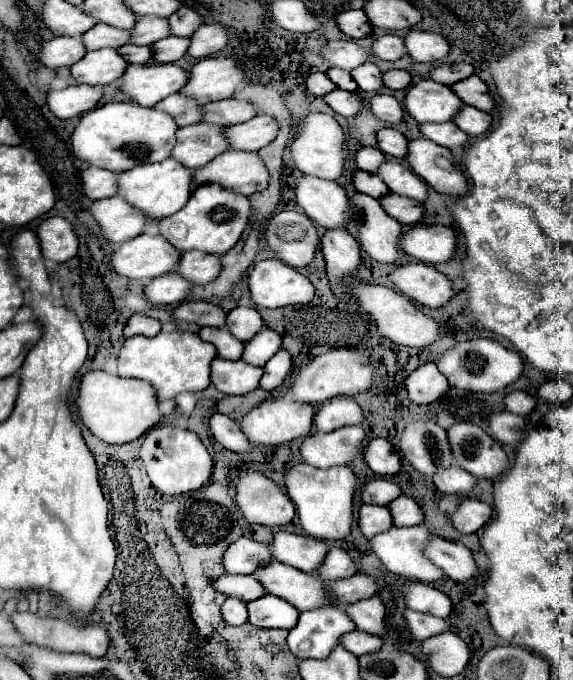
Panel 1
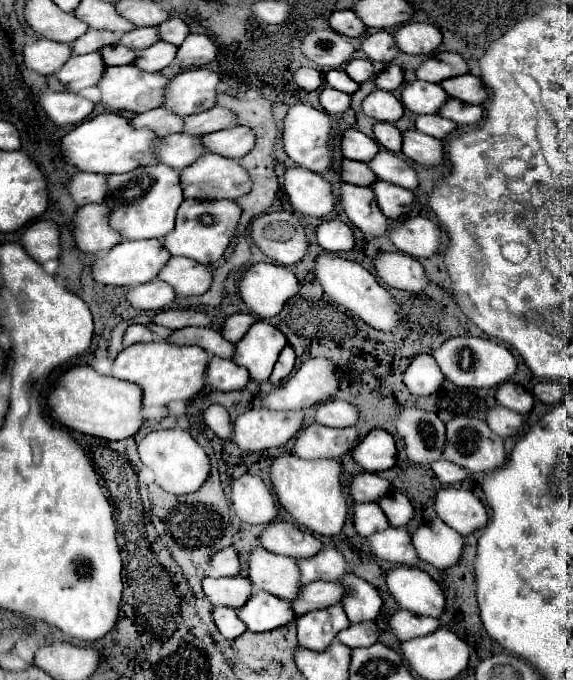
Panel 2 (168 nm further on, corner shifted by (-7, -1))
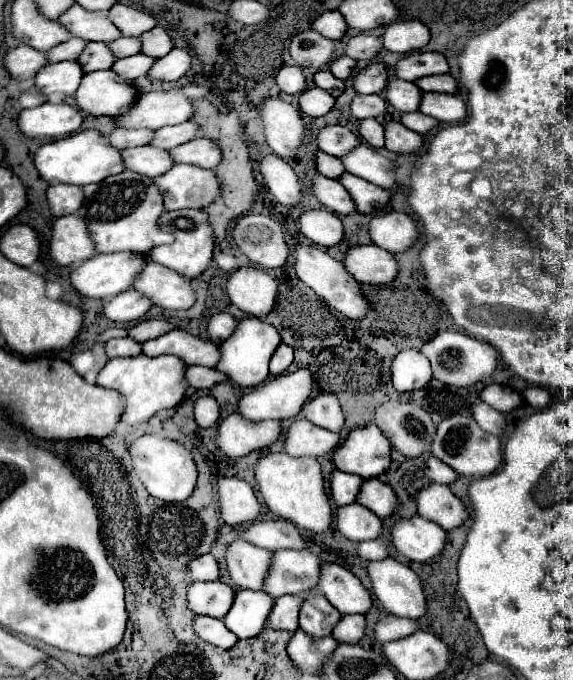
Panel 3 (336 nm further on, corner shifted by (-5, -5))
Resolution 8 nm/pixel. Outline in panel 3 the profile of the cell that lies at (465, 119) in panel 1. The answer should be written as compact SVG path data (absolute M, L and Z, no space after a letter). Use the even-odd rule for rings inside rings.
M424 92L420 112L436 118L438 122L456 124L456 122L462 122L466 118L466 104L460 96L454 96L454 94Z

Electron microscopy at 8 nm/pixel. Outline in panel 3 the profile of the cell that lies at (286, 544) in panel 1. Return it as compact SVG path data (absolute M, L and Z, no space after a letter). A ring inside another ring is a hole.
M258 520L244 532L244 540L270 552L284 548L290 550L306 548L306 540L300 536L298 528L288 520L268 520L268 522Z

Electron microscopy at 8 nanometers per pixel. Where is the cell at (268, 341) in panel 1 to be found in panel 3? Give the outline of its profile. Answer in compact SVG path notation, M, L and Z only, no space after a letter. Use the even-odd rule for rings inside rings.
M244 318L238 322L236 332L228 340L222 342L222 346L220 346L222 358L216 366L216 370L228 374L230 380L242 388L258 386L268 378L268 364L280 342L282 342L280 334L274 326L262 322L260 318Z

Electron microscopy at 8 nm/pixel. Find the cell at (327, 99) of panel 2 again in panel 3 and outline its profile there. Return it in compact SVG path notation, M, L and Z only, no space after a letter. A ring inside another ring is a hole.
M308 88L300 94L300 110L308 116L324 116L334 108L336 100L322 88Z

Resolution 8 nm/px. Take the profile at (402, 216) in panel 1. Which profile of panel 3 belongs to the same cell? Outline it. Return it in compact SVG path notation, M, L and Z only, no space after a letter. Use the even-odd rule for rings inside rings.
M348 172L342 174L340 182L352 194L352 198L362 214L376 214L378 210L386 210L390 206L392 192L386 188L370 184L368 180L362 180L362 178L348 174Z

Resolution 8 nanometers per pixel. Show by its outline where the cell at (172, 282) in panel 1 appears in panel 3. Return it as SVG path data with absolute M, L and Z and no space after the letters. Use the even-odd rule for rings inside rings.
M132 288L110 298L104 306L104 314L114 322L134 322L140 320L152 306L154 304L150 304L150 300L142 296L142 292L134 292Z

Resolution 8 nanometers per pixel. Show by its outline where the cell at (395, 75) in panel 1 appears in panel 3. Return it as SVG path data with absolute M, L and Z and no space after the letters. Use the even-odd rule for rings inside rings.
M370 64L354 76L354 88L358 94L380 94L388 84L388 74L384 64Z

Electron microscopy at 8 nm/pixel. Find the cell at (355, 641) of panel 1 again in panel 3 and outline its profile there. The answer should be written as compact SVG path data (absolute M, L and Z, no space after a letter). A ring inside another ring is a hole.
M360 614L342 616L342 620L332 630L332 636L340 644L358 644L364 638L364 628L366 628L364 616Z

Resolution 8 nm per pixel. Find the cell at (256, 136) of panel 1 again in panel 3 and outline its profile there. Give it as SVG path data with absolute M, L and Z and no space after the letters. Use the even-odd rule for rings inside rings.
M194 138L178 148L172 148L170 154L180 164L196 164L202 168L216 168L222 160L222 148L218 148L218 144L210 138Z

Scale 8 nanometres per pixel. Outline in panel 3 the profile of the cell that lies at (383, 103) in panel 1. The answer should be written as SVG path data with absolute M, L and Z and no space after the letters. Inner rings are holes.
M358 94L352 100L352 116L366 120L366 118L384 118L386 116L386 100L378 94Z

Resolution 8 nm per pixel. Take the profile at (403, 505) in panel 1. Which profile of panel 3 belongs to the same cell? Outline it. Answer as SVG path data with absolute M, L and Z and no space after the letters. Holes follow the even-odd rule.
M378 478L364 480L362 490L358 494L358 502L364 504L366 508L370 508L382 520L390 518L398 508L398 498L396 498L394 490L388 484L380 482Z

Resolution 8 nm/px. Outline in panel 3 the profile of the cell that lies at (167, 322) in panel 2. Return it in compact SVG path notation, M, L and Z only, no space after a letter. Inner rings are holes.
M154 318L154 320L142 320L138 322L134 328L128 330L128 336L134 338L136 342L146 342L146 340L152 340L152 338L158 338L170 330L174 330L176 324L168 322L168 320L160 320L160 318Z

